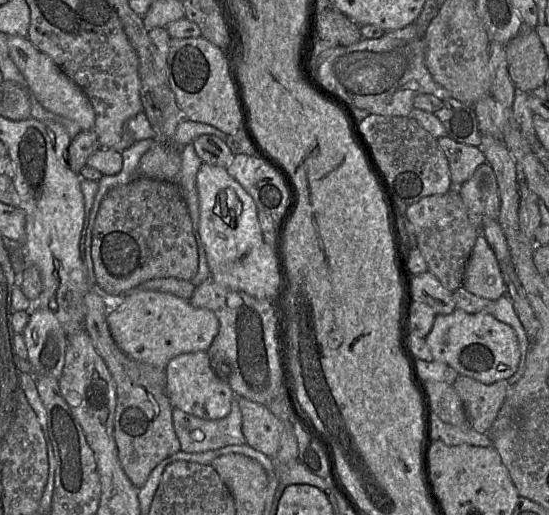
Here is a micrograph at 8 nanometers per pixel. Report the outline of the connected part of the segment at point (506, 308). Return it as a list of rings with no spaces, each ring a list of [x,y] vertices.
[[[507,295],[495,301],[495,308],[492,315],[497,320],[511,326],[517,335],[521,351],[521,359],[517,371],[507,379],[508,385],[513,386],[522,377],[525,371],[526,355],[529,349],[530,341],[519,317],[514,310],[512,301]]]

